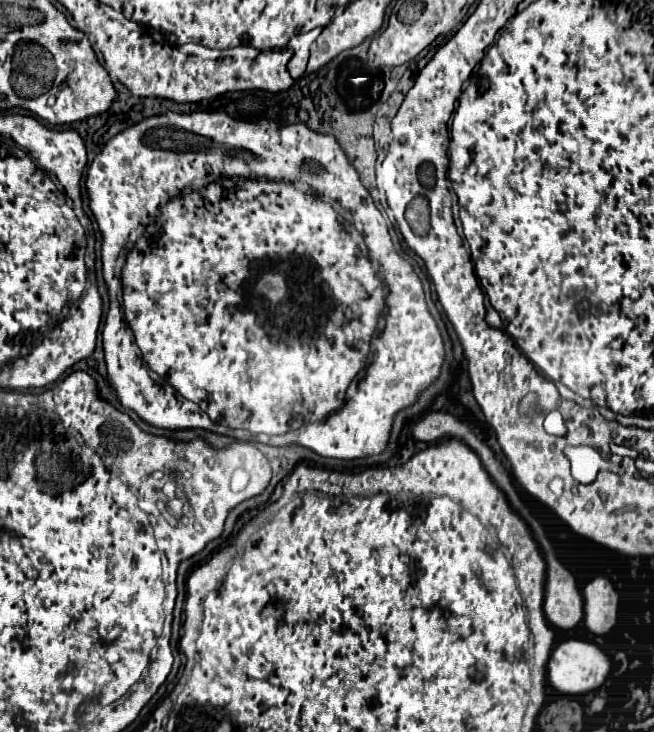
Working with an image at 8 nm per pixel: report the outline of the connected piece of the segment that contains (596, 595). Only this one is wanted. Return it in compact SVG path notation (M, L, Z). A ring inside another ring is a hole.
M594 577L584 587L584 627L606 635L618 619L618 593L606 577Z

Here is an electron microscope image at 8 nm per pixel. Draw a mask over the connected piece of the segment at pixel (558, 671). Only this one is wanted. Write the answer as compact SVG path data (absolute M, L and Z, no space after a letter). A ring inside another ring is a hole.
M578 639L562 641L552 651L552 655L548 659L548 665L546 665L548 683L564 695L582 695L582 693L594 691L604 683L608 673L610 673L608 657L594 643L586 643L586 641L578 641Z

